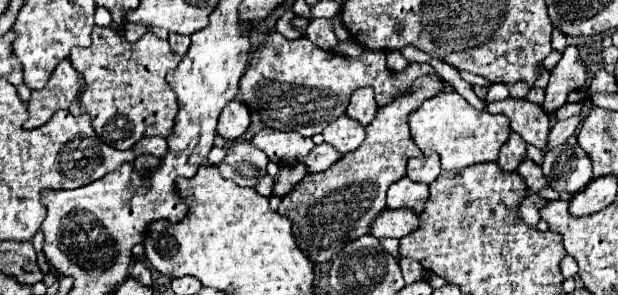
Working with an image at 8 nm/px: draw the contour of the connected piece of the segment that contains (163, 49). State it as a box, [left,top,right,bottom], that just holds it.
[70,26,182,150]

